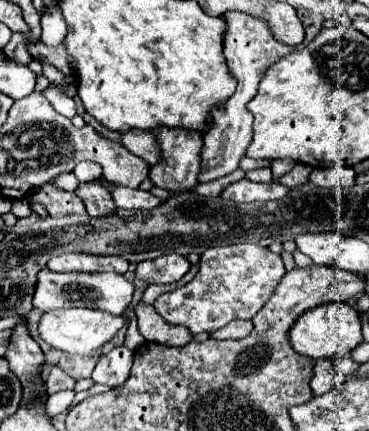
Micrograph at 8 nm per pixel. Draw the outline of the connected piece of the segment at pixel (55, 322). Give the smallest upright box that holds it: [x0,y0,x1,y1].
[39,308,123,354]

